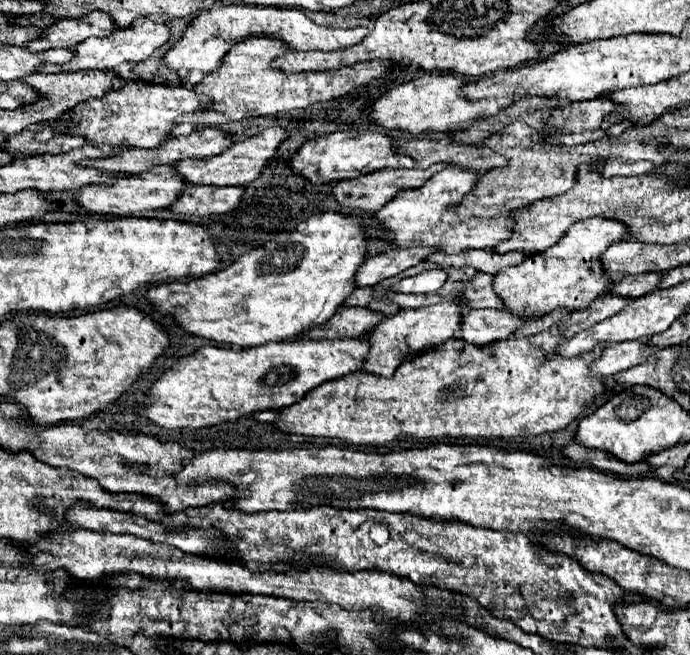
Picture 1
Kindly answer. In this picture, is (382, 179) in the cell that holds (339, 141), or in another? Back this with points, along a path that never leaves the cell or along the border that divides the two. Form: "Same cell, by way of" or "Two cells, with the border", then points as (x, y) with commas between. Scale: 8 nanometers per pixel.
Two cells, with the border (333, 184), (337, 183), (339, 180), (360, 178), (361, 176), (372, 174), (377, 170), (384, 170), (387, 168), (416, 169)

